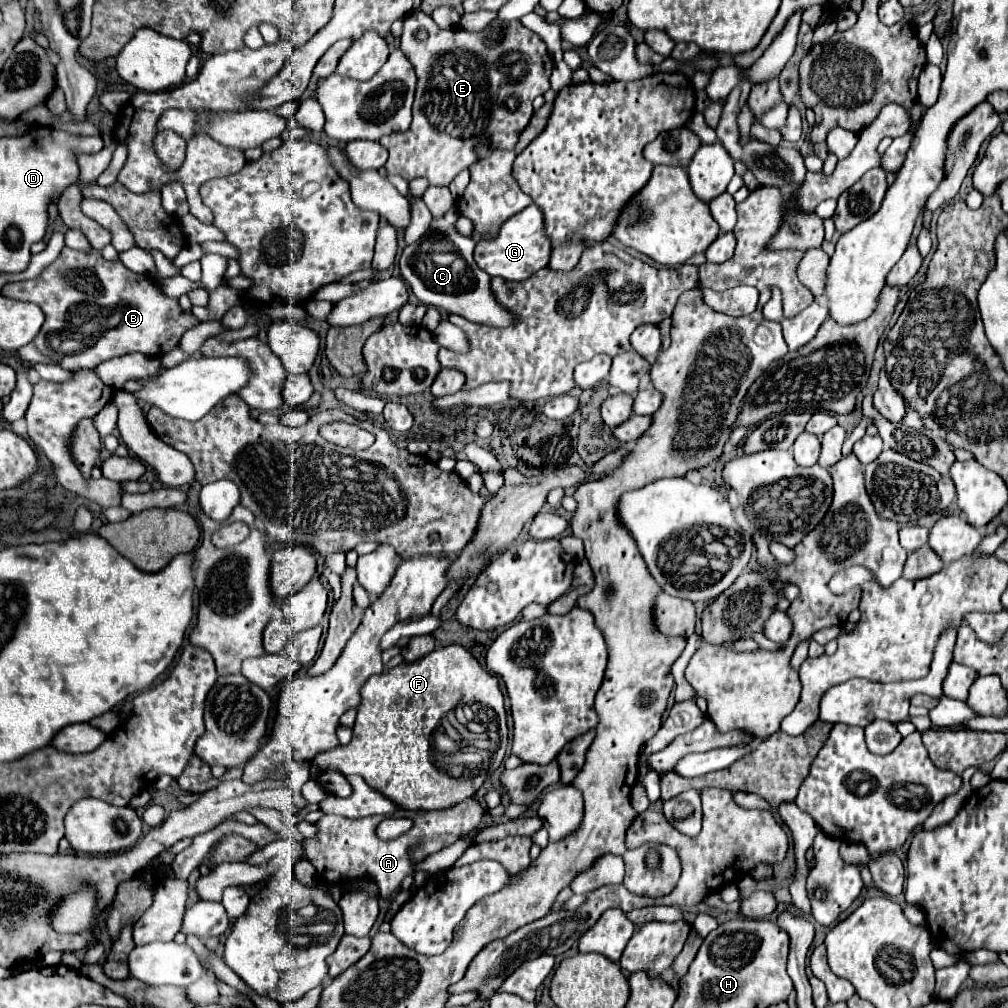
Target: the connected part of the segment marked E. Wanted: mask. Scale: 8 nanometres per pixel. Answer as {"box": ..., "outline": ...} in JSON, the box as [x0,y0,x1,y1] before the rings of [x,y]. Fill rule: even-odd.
{"box":[381,9,553,185],"outline":[[[415,9],[403,21],[401,51],[413,63],[419,81],[411,127],[405,133],[385,135],[381,139],[381,145],[389,151],[385,169],[389,171],[389,175],[401,175],[405,181],[427,177],[431,185],[449,185],[463,169],[475,163],[477,155],[473,151],[473,145],[481,137],[493,139],[493,147],[497,149],[513,149],[521,131],[527,127],[533,115],[533,99],[549,89],[549,75],[553,71],[553,59],[549,57],[545,43],[521,21],[511,21],[507,25],[503,43],[495,49],[487,49],[483,33],[467,33],[459,27],[439,29],[429,15],[425,15],[421,9]],[[421,29],[427,31],[425,41],[417,39],[417,33]]]}

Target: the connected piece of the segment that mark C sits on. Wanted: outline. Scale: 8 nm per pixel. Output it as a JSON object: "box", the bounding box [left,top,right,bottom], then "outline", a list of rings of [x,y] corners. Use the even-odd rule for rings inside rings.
{"box":[399,205,519,329],"outline":[[[453,205],[445,215],[433,217],[429,231],[417,243],[405,247],[399,259],[403,279],[411,285],[415,297],[423,305],[433,305],[437,309],[445,309],[447,313],[461,315],[467,321],[497,329],[515,325],[519,317],[513,311],[507,311],[507,307],[503,307],[501,303],[497,303],[491,291],[491,277],[473,261],[475,241],[455,229],[457,219],[459,211]]]}

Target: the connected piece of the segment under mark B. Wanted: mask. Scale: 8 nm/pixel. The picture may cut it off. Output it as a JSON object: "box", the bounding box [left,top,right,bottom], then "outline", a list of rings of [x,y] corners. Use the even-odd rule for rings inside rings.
{"box":[1,247,199,371],"outline":[[[63,247],[61,255],[39,277],[21,283],[7,283],[1,293],[17,301],[31,301],[45,313],[45,323],[39,335],[29,345],[21,347],[17,355],[27,363],[55,363],[67,371],[97,367],[111,357],[121,357],[133,351],[141,351],[145,355],[165,355],[179,345],[181,335],[189,327],[199,323],[193,315],[179,307],[177,299],[163,295],[157,283],[151,283],[147,275],[129,271],[121,261],[105,261],[99,251],[85,255],[81,251]]]}

